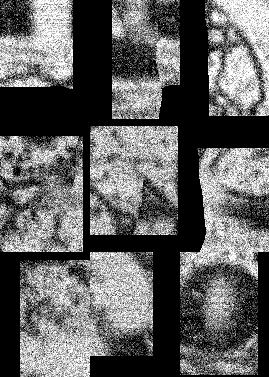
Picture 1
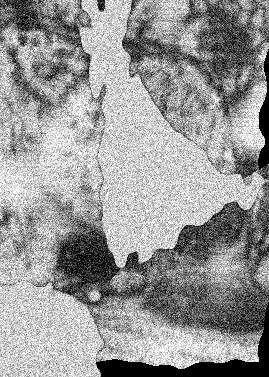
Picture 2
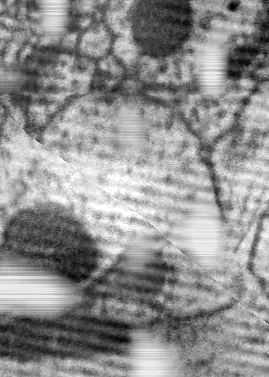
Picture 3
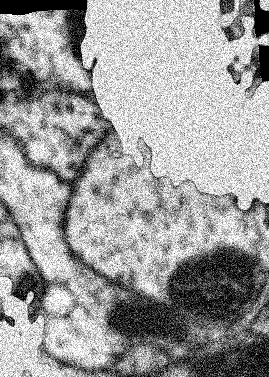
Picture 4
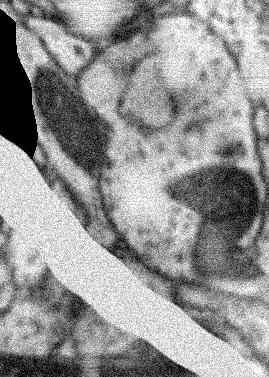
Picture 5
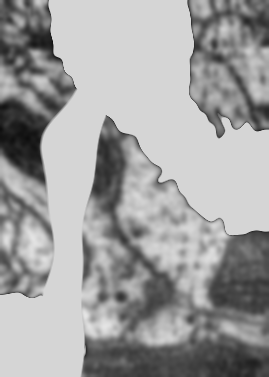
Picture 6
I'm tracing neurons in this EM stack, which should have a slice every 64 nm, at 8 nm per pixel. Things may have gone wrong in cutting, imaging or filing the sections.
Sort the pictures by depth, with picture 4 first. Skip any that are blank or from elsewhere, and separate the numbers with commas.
4, 2, 3, 1, 6, 5

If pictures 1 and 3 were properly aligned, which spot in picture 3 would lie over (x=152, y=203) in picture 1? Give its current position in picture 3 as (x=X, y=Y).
(x=124, y=276)

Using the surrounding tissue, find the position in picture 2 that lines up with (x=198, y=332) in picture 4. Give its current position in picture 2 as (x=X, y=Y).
(x=179, y=265)

